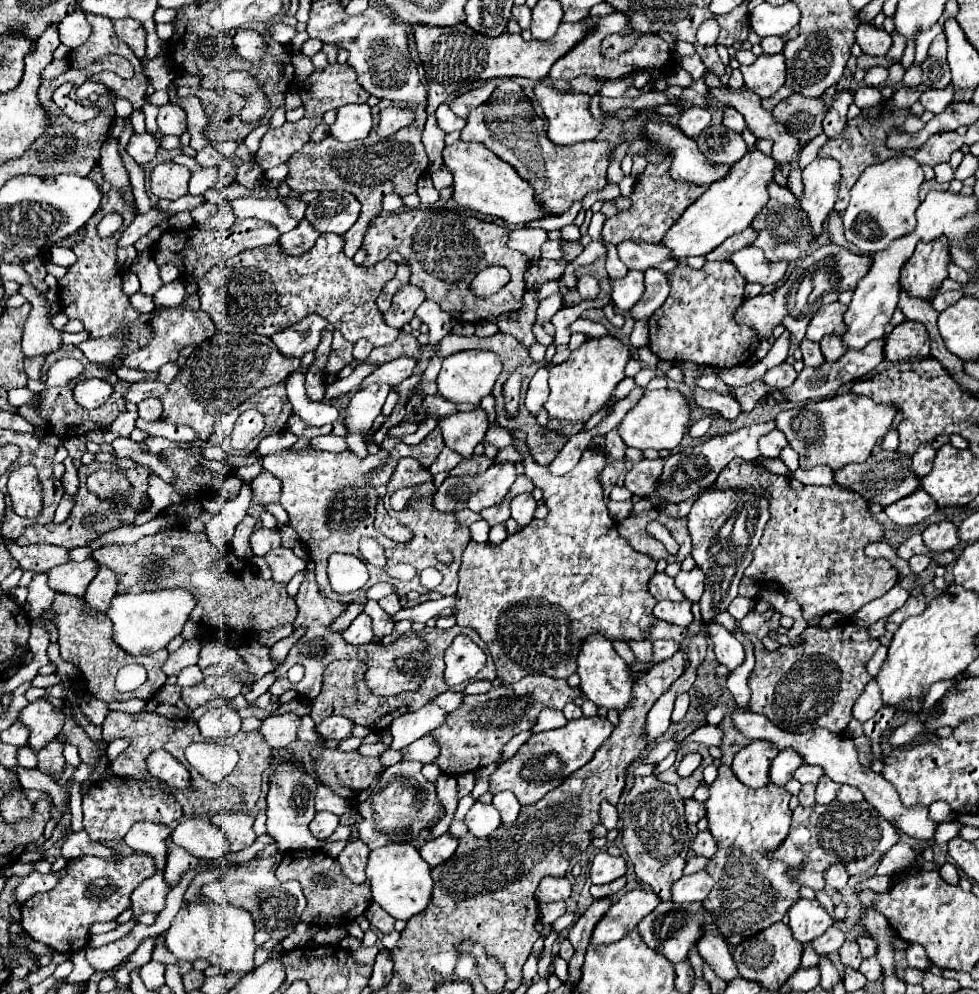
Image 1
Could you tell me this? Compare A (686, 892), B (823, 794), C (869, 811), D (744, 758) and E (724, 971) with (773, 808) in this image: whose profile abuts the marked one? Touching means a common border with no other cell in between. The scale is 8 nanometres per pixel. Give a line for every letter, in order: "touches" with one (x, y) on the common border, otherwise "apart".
A: touches (713, 884)
B: apart
C: touches (780, 845)
D: touches (744, 783)
E: touches (723, 937)

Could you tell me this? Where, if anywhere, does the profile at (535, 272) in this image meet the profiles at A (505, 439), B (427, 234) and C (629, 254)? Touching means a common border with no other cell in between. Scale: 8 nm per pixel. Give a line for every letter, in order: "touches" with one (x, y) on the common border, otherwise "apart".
A: apart
B: touches (524, 276)
C: apart

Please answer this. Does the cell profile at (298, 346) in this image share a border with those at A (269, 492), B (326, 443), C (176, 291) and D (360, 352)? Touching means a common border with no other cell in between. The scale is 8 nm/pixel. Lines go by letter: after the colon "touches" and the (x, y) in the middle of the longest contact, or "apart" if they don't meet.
A: apart
B: apart
C: apart
D: apart

